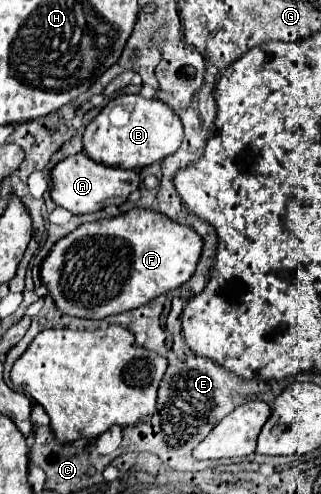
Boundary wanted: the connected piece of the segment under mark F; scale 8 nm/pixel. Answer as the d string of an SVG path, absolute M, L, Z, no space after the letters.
M133 209L113 219L85 223L59 239L41 265L41 281L65 315L105 319L187 283L195 273L201 247L203 241L191 227L169 221L157 211Z

